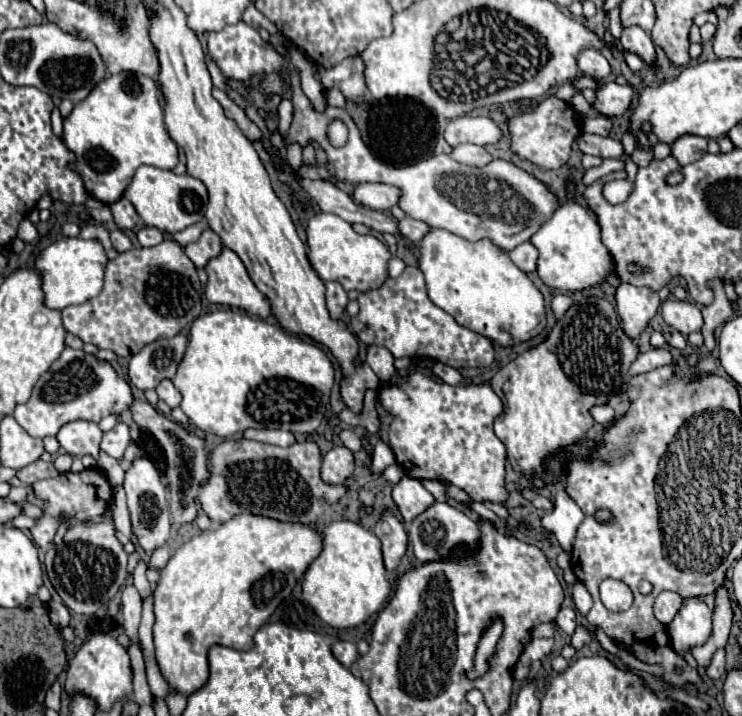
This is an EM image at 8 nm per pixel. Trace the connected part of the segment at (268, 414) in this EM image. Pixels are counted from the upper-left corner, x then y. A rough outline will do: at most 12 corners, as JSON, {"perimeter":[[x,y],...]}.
{"perimeter":[[236,309],[194,319],[174,377],[198,429],[314,433],[334,369]]}

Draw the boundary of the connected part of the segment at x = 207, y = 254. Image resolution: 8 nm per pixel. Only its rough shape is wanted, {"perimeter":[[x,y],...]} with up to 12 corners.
{"perimeter":[[212,229],[184,247],[196,267],[220,253],[222,241]]}

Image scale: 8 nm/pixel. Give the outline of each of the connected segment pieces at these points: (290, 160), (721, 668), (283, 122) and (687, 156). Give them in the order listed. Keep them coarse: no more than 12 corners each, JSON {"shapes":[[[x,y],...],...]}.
{"shapes":[[[287,146],[286,162],[294,171],[302,164],[302,147]],[[718,649],[706,667],[706,675],[718,681],[726,673],[724,649]],[[282,97],[278,105],[280,133],[284,135],[292,121],[292,103]],[[682,135],[670,149],[680,165],[706,155],[706,139]]]}

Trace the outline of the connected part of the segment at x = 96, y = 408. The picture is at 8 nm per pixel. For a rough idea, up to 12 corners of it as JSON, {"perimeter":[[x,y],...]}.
{"perimeter":[[66,347],[14,419],[32,437],[130,407],[110,363]]}

